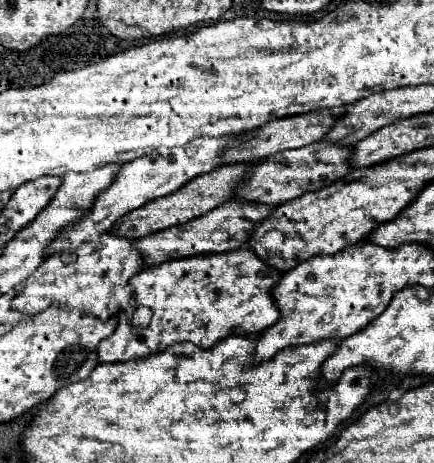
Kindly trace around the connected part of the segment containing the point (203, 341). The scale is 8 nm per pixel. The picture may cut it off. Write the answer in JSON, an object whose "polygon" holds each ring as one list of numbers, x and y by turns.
{"polygon":[[248,247,232,253,166,261,152,269,146,267,130,279,130,287,134,289,136,303,154,311,150,325,134,327,130,321,118,321,116,331,98,345,98,361,122,363,140,359,182,341,208,349,228,335,262,333,280,319,280,311,272,301,272,285,276,285,280,277,282,273,268,269]]}

